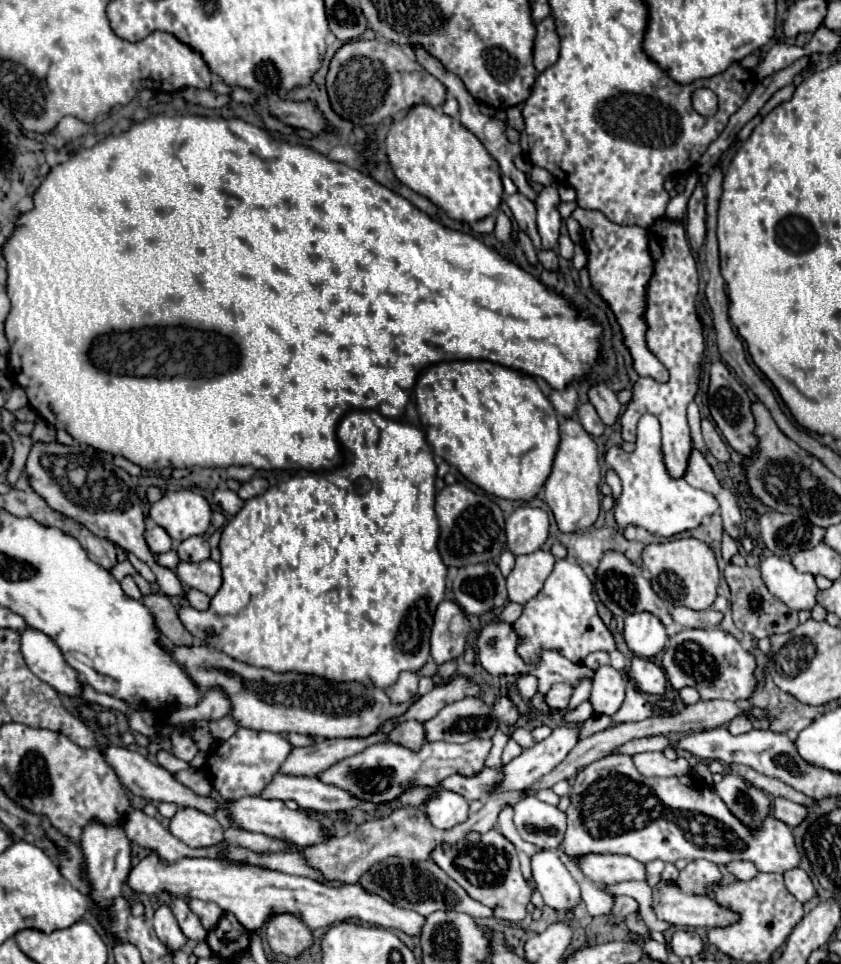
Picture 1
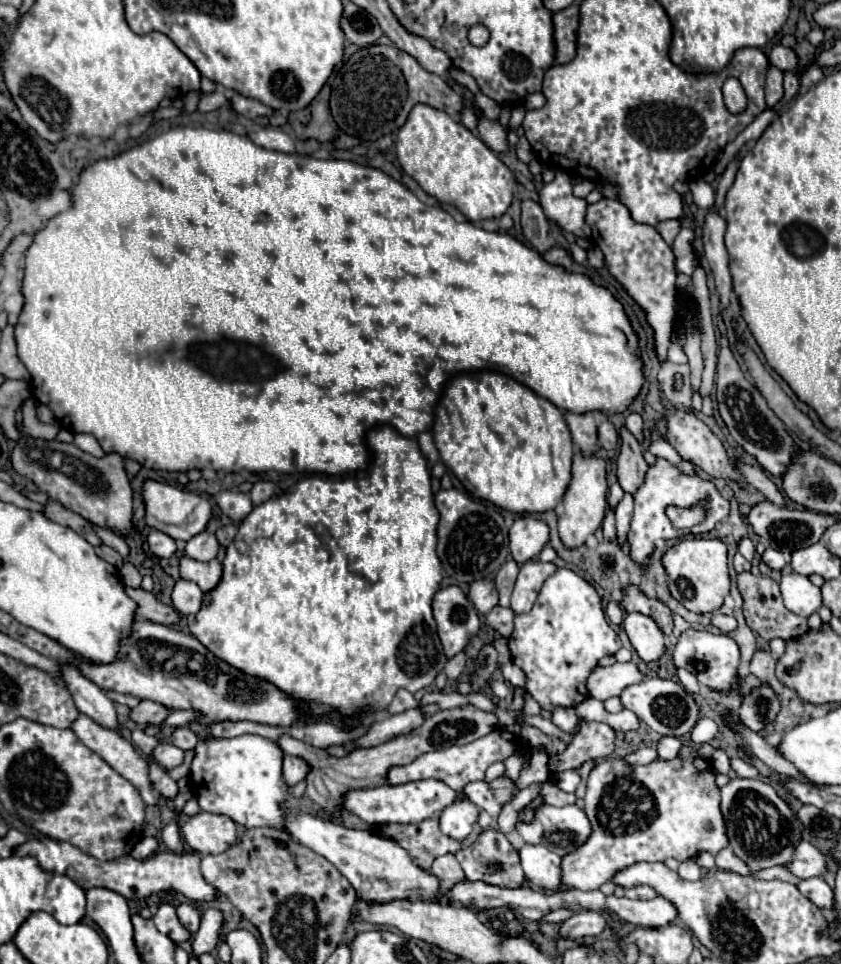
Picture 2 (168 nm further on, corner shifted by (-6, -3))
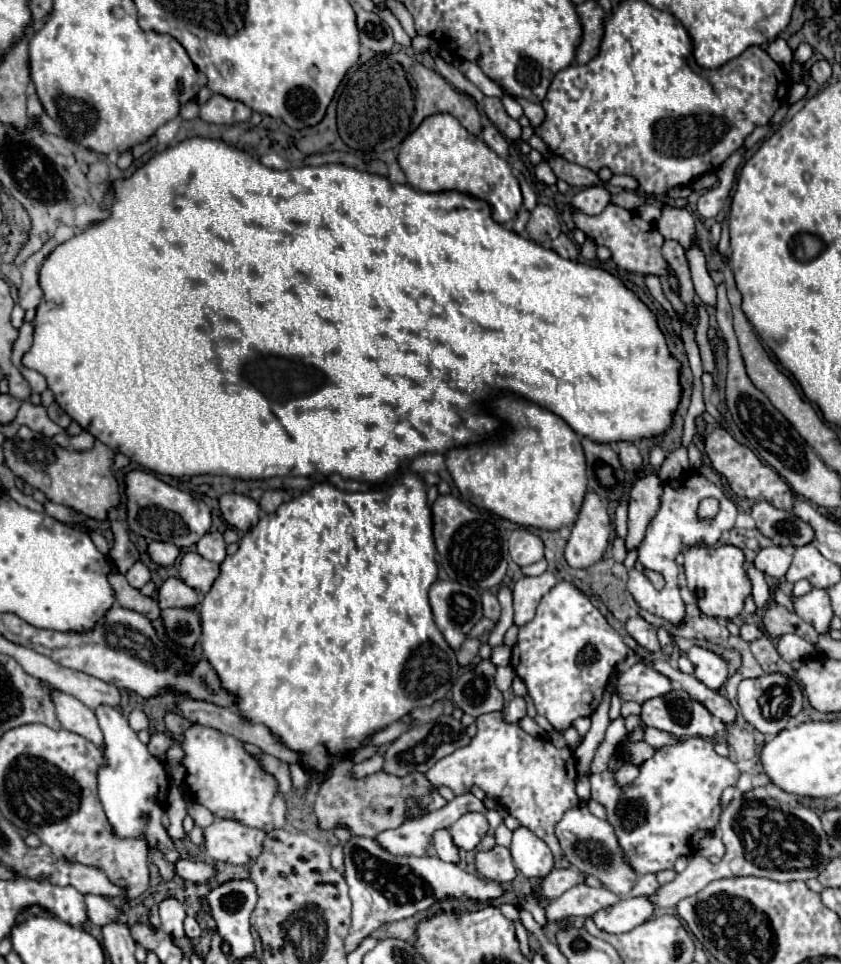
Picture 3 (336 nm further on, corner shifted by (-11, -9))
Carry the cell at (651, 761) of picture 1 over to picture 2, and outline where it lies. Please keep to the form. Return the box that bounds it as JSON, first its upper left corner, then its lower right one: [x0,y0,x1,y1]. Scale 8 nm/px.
[624,747,660,765]

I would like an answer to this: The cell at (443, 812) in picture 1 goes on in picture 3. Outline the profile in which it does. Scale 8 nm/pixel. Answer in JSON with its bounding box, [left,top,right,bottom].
[449,813,489,851]

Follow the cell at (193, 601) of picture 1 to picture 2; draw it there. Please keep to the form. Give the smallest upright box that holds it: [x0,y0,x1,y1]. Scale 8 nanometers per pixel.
[172,579,204,615]

